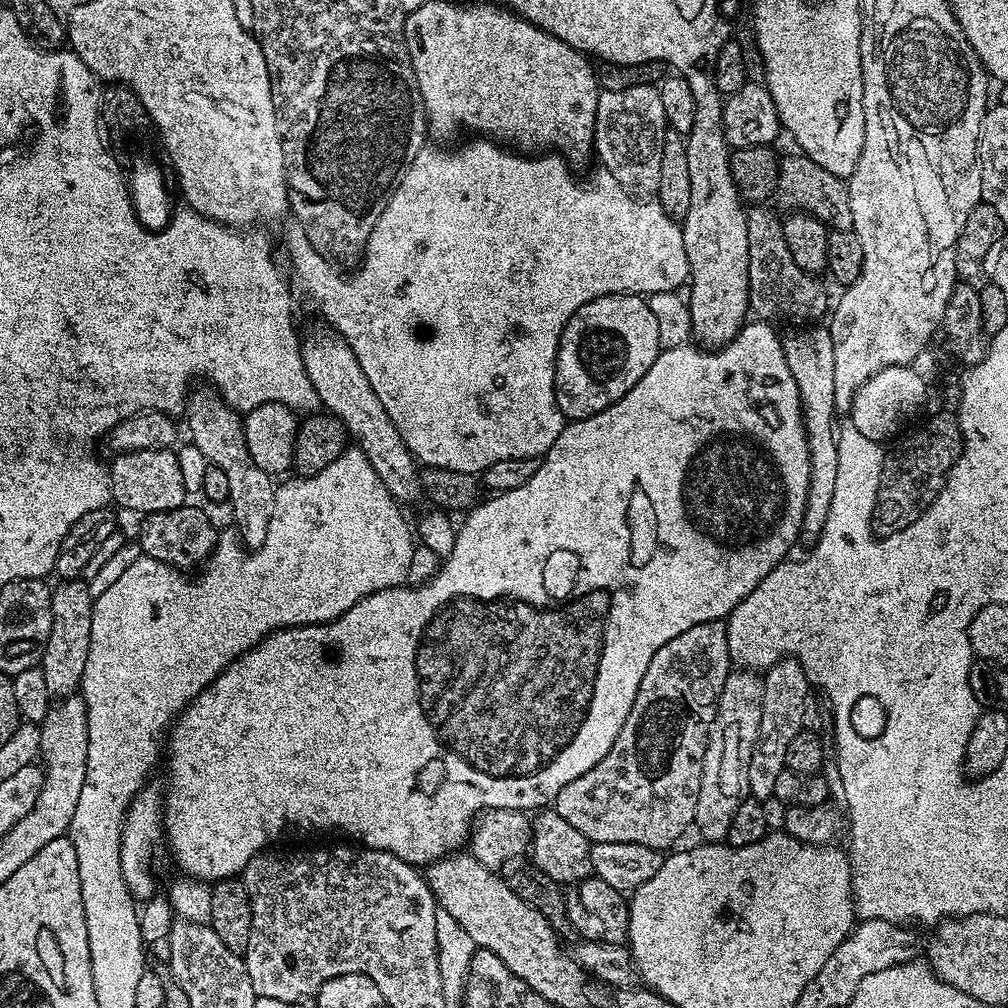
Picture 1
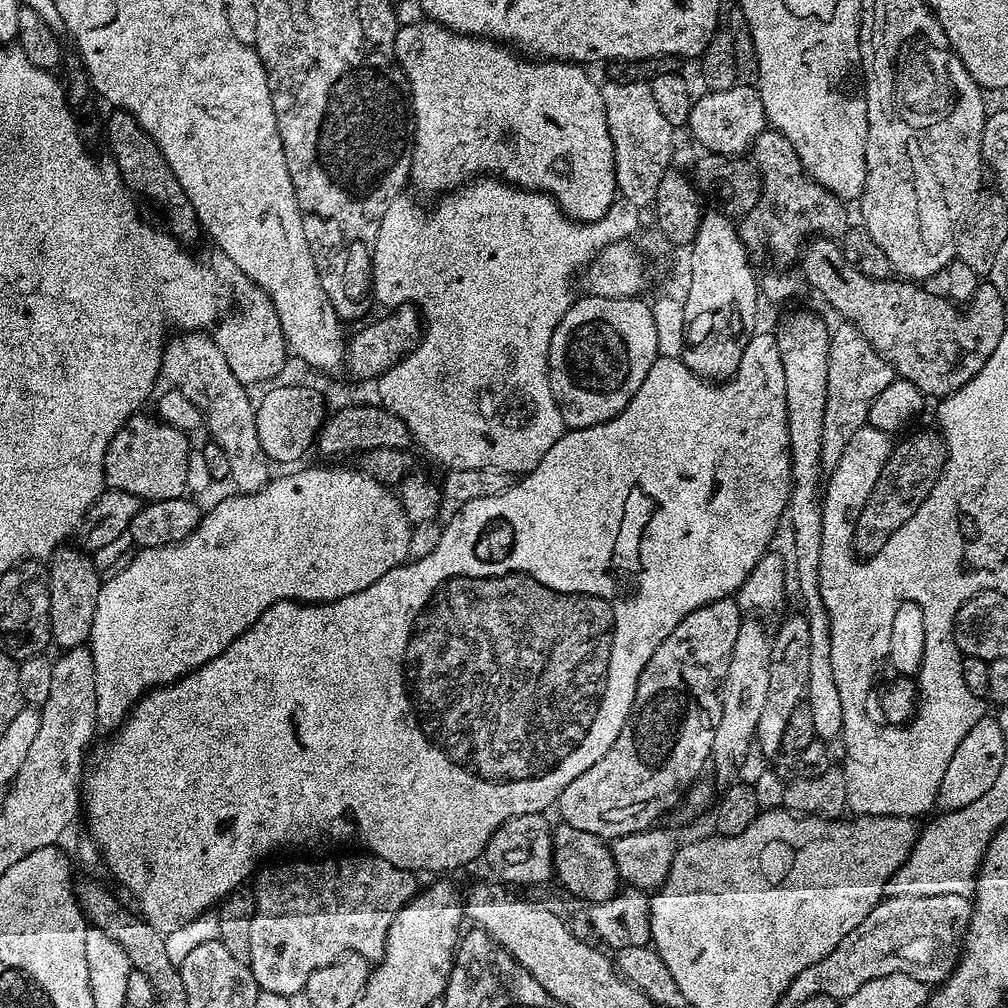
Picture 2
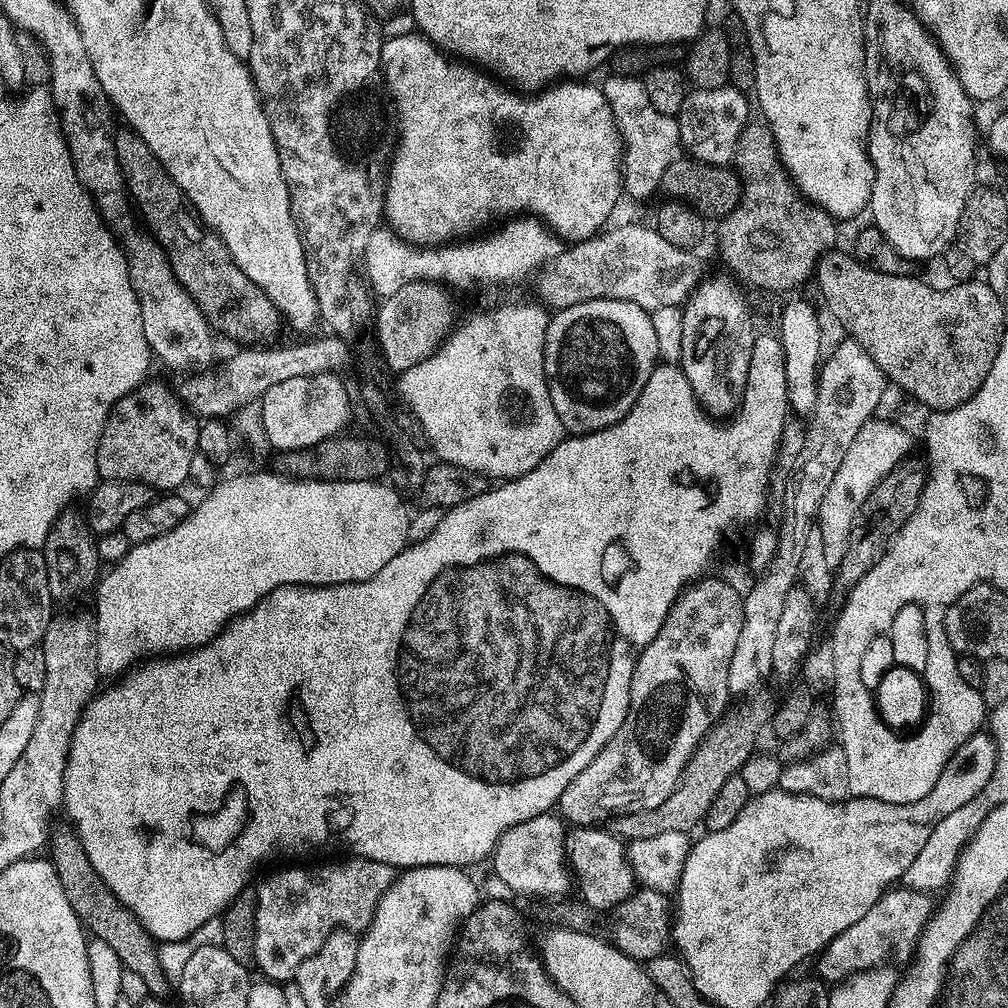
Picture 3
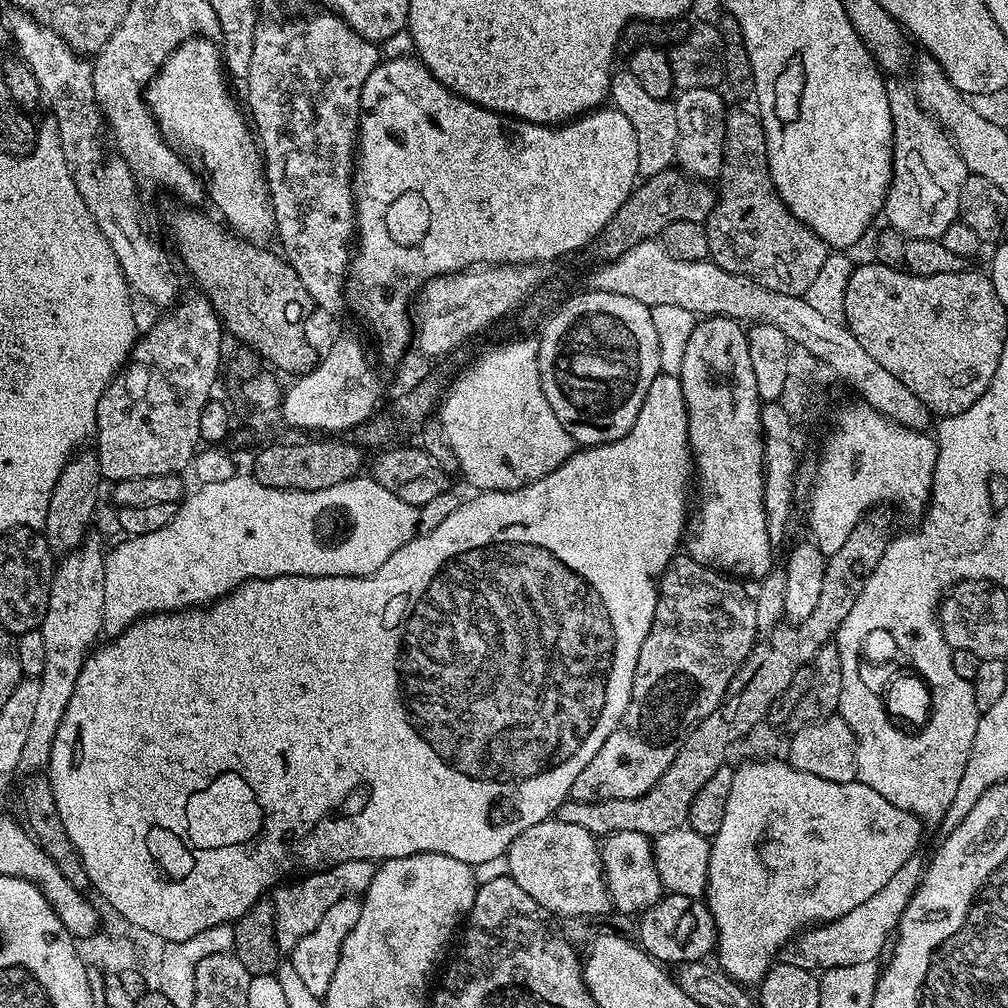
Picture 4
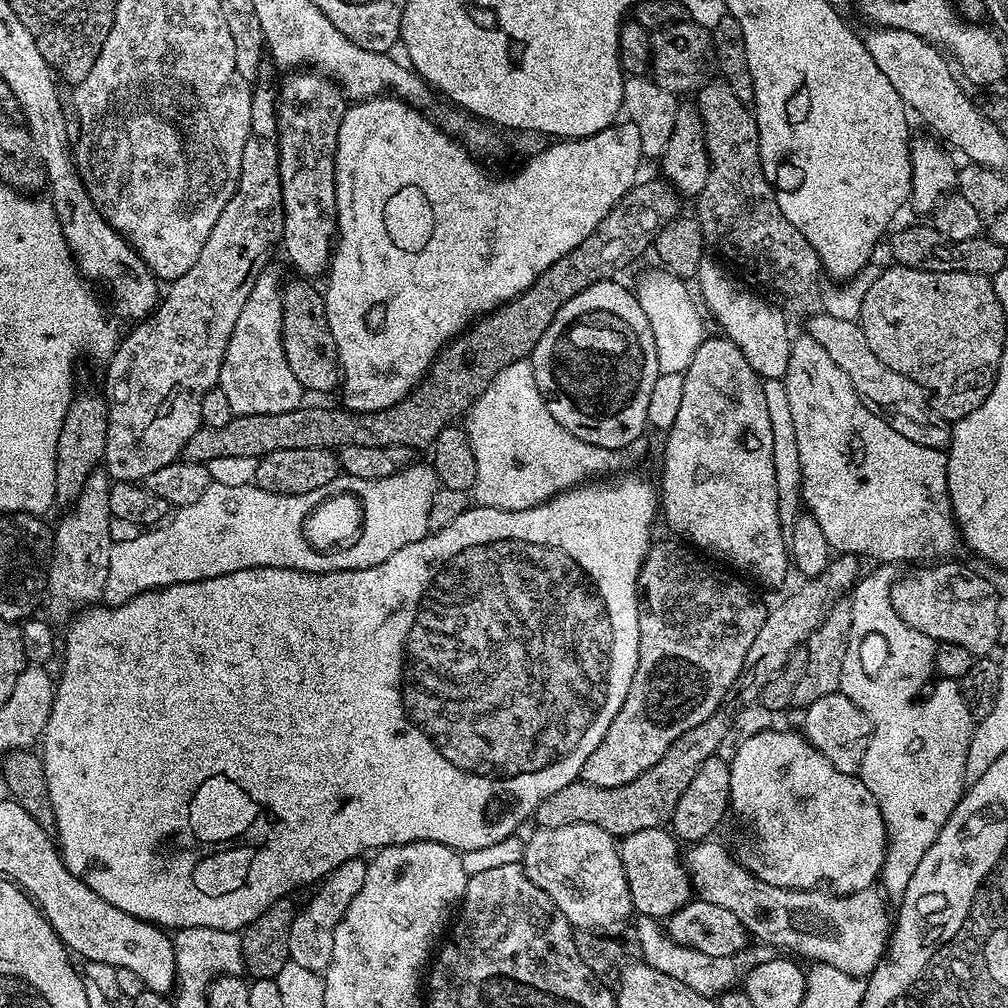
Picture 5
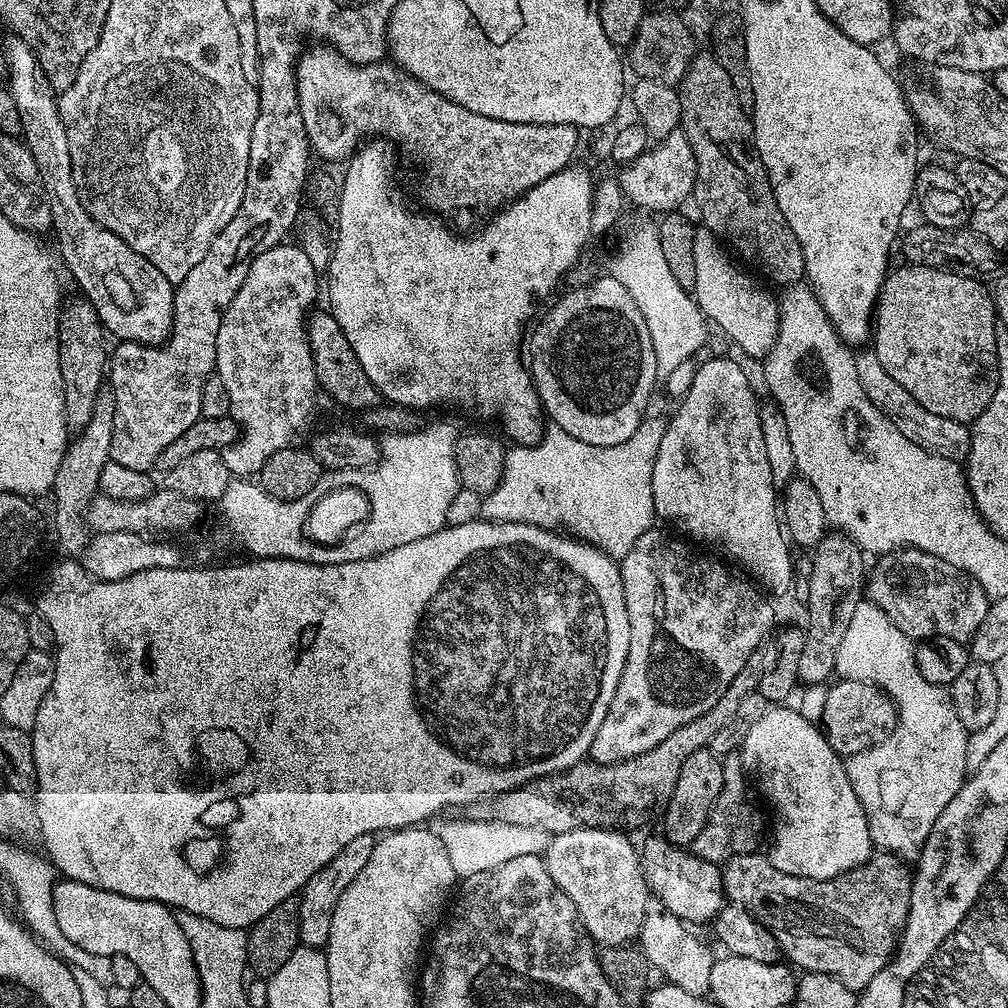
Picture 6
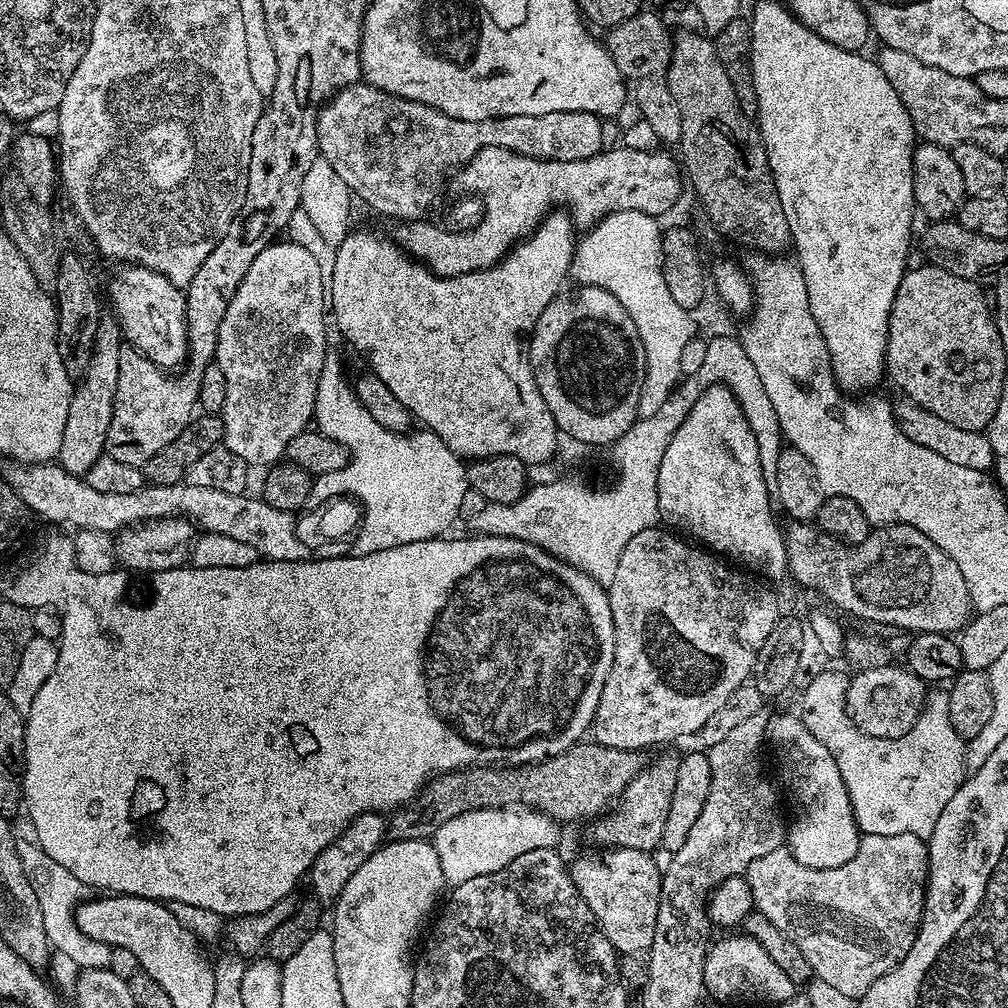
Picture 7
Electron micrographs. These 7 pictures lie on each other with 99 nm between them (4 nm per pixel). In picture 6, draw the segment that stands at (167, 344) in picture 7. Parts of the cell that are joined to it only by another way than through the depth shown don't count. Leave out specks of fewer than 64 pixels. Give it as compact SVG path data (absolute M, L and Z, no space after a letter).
M12 38L12 39L9 39L9 41L10 41L9 44L6 45L5 48L4 48L4 56L5 56L6 59L8 59L8 77L6 77L6 80L7 80L7 83L10 85L10 87L12 89L12 97L14 98L14 102L18 102L18 118L20 119L20 130L21 130L21 133L22 133L22 141L24 142L26 147L29 148L30 154L33 155L34 162L37 163L38 174L41 175L42 186L45 188L45 192L46 192L46 194L48 195L48 198L49 198L50 214L52 215L51 231L53 233L56 232L56 244L57 244L58 247L60 247L60 256L61 257L59 256L59 259L62 261L62 264L63 264L63 260L62 259L64 259L64 264L65 264L66 267L68 267L69 274L72 275L74 279L76 279L77 286L81 288L81 290L79 290L79 291L82 293L82 296L85 299L89 300L90 303L93 304L94 310L97 311L98 318L100 319L101 323L103 324L103 329L104 329L105 333L107 333L107 335L109 337L117 336L115 339L117 341L120 341L120 342L129 340L130 342L134 342L135 344L151 344L153 346L159 346L159 345L163 344L164 341L168 339L168 336L172 333L172 323L174 322L174 298L176 297L176 294L175 294L175 291L174 291L174 285L171 284L171 282L168 281L168 279L166 278L166 274L162 274L162 270L158 270L158 266L154 266L154 262L150 262L146 258L142 258L142 254L138 254L137 252L134 251L133 248L131 248L130 246L126 246L126 242L122 242L122 238L118 238L118 234L114 234L110 230L106 230L105 228L102 227L101 224L99 224L98 222L94 222L94 218L90 218L90 214L86 214L86 206L82 206L82 202L78 198L78 186L74 186L74 166L70 166L70 141L67 140L67 138L66 138L66 126L62 126L62 118L60 117L60 106L59 106L57 97L54 95L51 86L48 85L48 79L45 78L43 70L40 69L40 64L36 60L35 52L33 52L32 49L29 48L28 44L25 43L25 41L22 40L22 39Z

